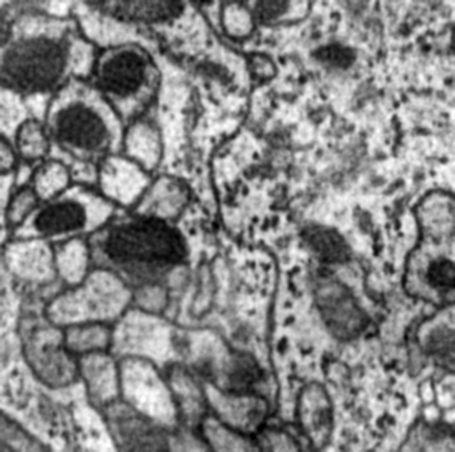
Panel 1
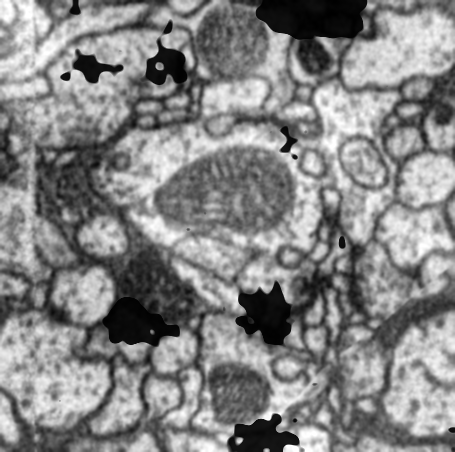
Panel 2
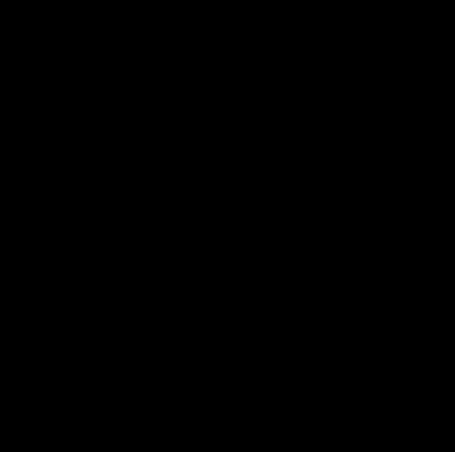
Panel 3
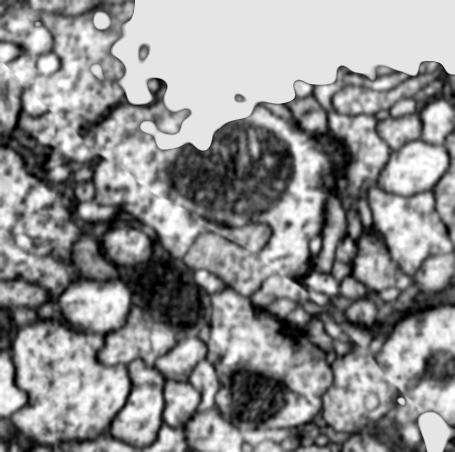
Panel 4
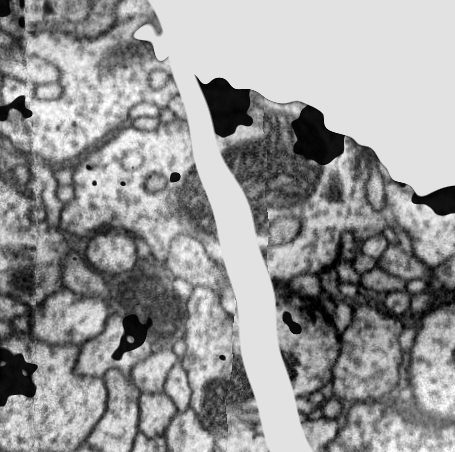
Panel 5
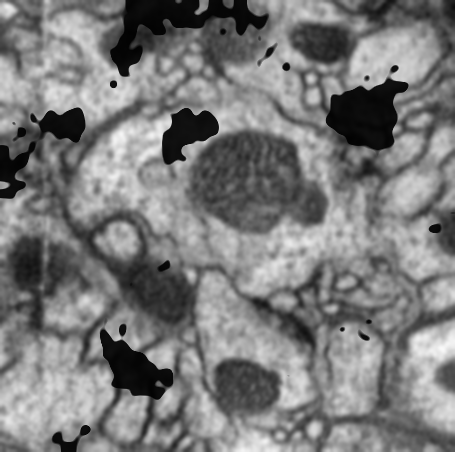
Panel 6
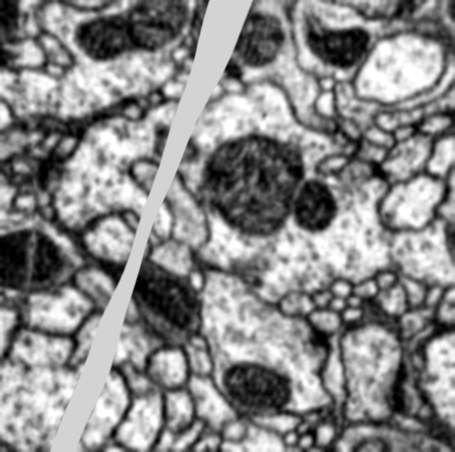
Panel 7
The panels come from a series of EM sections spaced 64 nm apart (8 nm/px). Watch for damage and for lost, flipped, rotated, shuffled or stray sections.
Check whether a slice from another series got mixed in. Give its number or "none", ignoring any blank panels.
1

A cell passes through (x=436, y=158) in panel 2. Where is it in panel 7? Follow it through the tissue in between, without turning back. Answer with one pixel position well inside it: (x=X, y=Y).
(x=408, y=205)

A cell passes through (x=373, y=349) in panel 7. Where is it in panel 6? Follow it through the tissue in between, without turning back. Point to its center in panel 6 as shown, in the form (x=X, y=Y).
(x=356, y=351)

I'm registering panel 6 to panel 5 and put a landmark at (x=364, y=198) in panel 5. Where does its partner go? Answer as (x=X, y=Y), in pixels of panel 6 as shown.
(x=346, y=217)

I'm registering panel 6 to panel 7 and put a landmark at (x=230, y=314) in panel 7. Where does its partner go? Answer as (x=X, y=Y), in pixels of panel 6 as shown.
(x=221, y=311)

